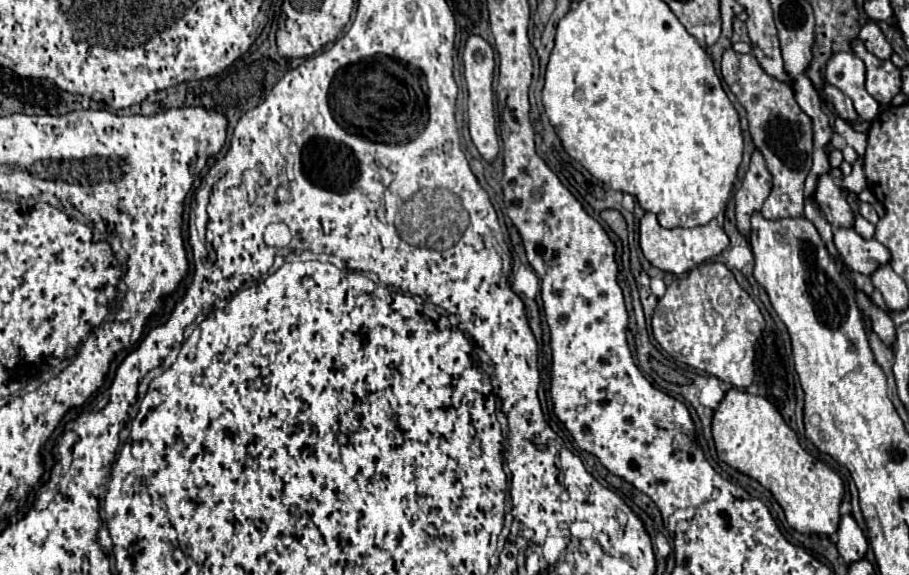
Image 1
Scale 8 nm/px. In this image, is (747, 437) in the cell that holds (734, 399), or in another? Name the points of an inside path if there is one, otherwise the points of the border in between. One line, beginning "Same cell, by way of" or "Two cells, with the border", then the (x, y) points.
Same cell, by way of (742, 418)

